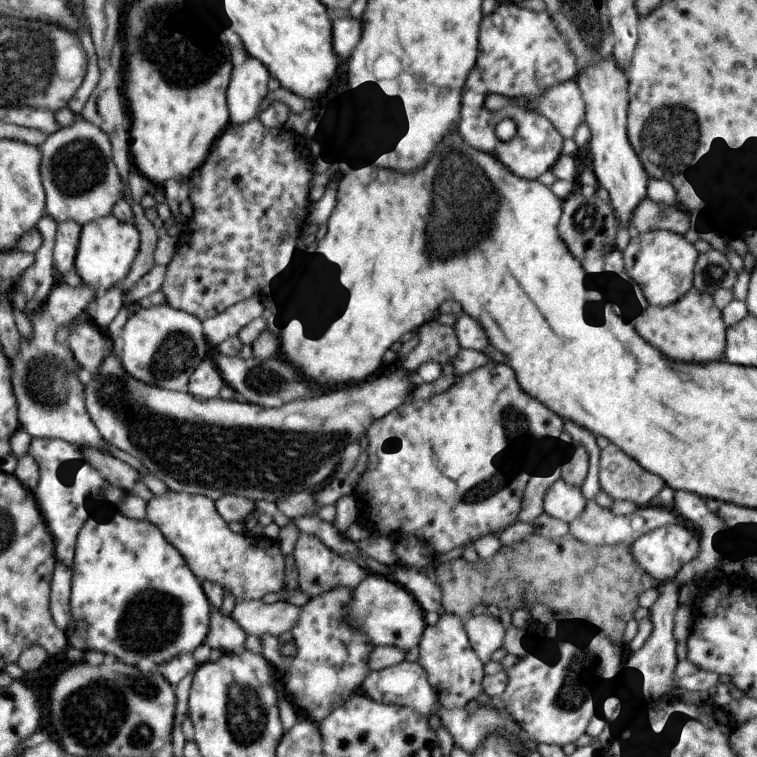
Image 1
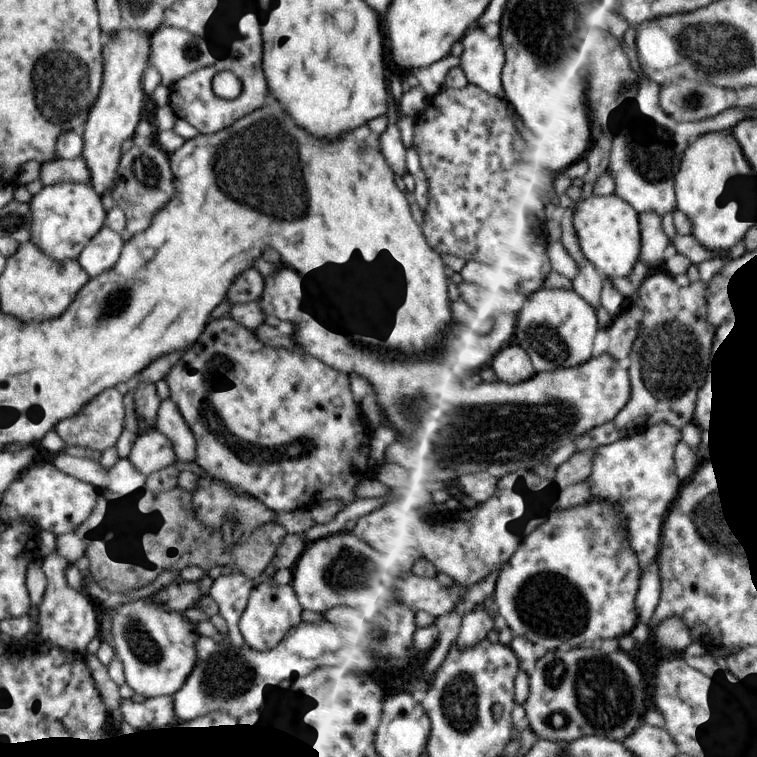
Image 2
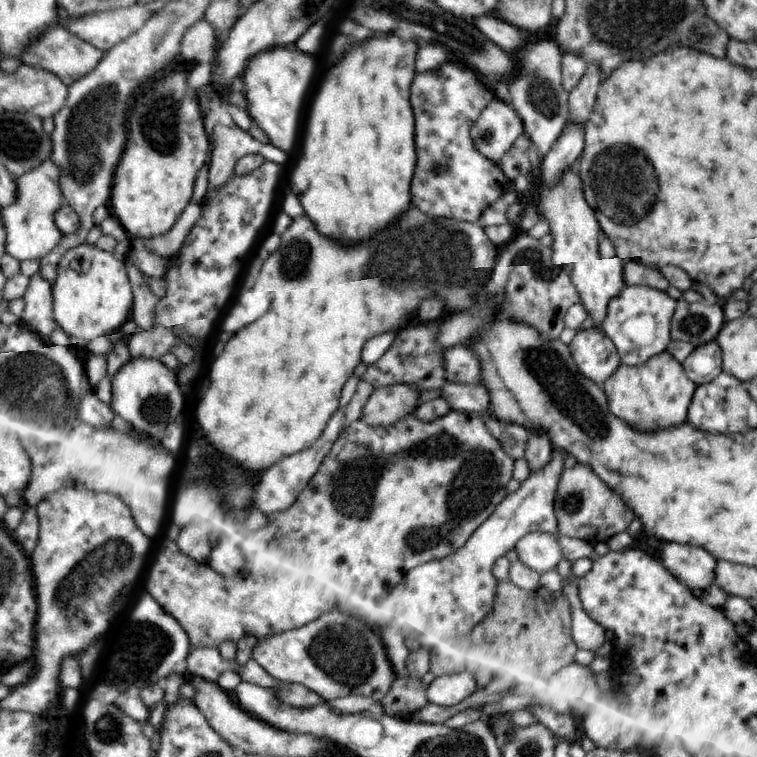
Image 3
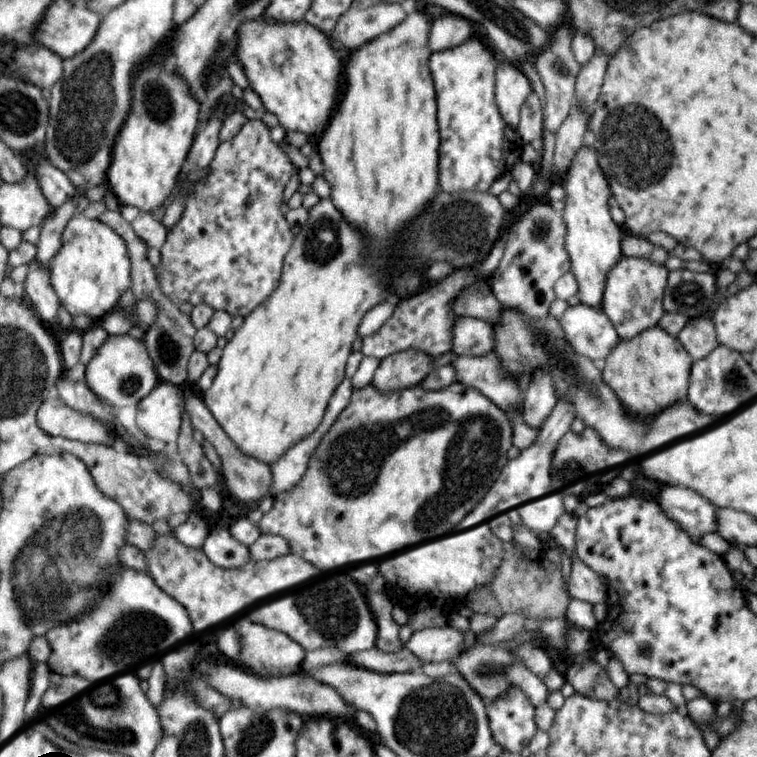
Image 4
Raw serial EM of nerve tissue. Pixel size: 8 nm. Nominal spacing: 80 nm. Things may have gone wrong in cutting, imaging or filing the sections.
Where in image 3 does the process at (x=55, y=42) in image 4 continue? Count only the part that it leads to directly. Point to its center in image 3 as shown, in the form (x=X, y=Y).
(x=60, y=52)

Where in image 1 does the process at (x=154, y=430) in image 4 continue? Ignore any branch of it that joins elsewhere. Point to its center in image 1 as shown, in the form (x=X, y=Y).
(x=207, y=382)

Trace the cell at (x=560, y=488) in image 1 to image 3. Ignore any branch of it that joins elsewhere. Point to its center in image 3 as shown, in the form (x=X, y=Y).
(x=540, y=552)

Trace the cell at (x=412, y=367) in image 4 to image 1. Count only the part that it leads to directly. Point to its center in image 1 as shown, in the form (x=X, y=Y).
(x=215, y=448)

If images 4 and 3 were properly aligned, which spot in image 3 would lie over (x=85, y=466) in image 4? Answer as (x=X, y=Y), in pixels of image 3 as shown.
(x=129, y=498)

